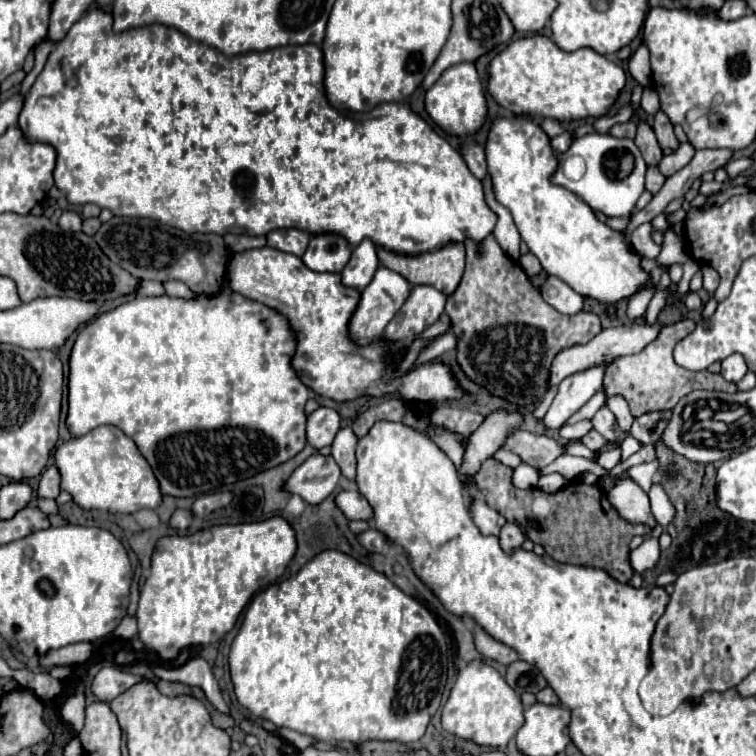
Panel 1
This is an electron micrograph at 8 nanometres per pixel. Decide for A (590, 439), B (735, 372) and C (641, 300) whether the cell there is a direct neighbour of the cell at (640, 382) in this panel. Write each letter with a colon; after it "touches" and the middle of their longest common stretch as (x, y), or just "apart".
A: apart
B: touches (726, 379)
C: apart

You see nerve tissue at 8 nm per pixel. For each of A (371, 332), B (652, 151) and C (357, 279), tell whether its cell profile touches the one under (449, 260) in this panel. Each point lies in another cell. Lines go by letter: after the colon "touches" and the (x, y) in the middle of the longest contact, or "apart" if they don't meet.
A: touches (398, 272)
B: apart
C: touches (377, 254)

